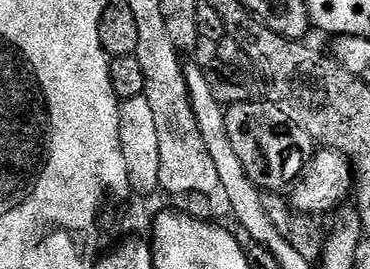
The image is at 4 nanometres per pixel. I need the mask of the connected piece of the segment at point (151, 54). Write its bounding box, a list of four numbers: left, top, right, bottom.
[136,28,226,209]

